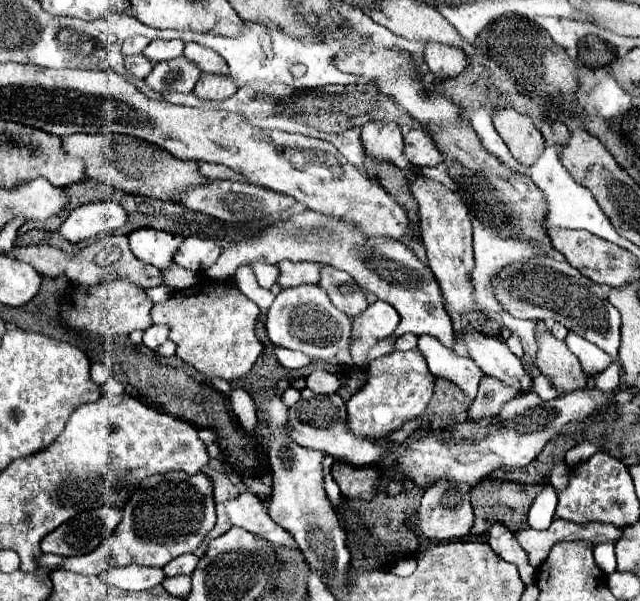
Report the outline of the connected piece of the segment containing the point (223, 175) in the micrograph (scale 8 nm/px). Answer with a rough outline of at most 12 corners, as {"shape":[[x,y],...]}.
{"shape":[[199,161],[207,179],[243,181],[229,167]]}

